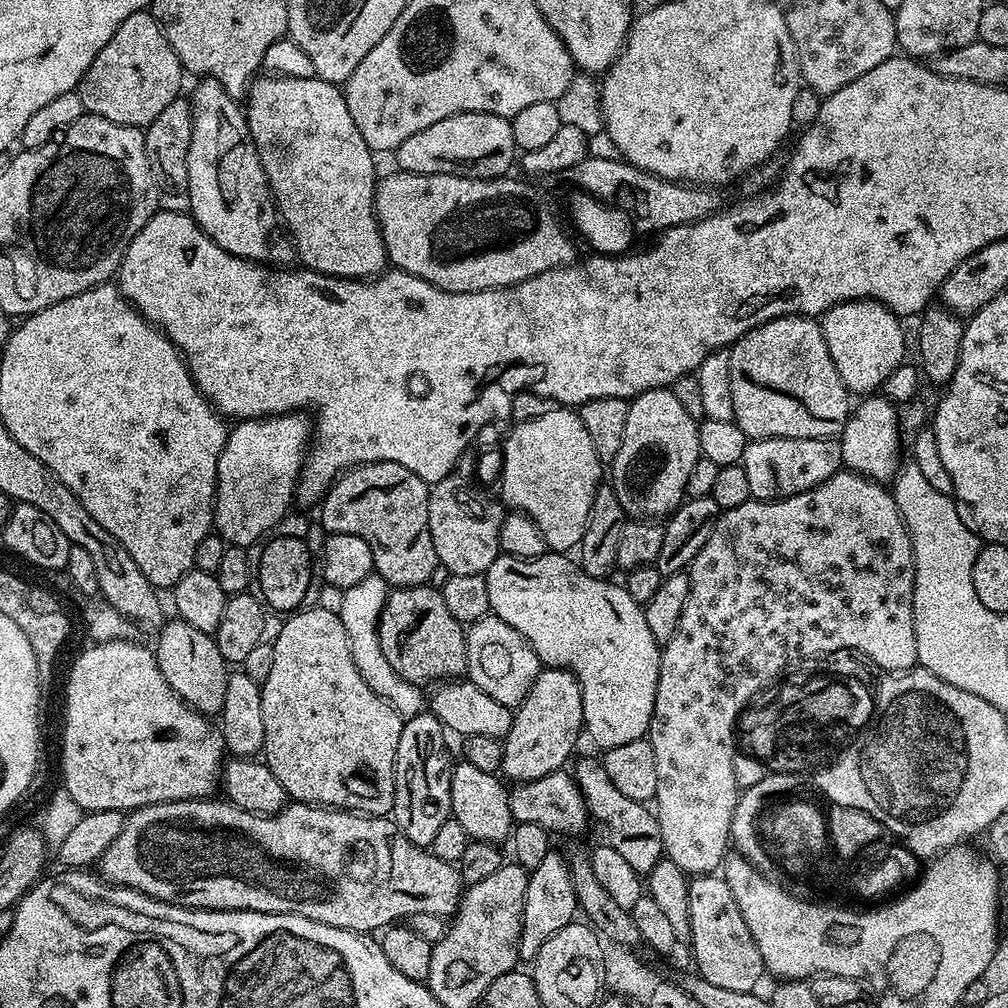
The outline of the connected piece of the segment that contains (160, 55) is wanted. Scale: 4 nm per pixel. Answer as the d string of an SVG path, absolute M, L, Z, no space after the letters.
M145 10L130 14L130 18L114 30L114 38L110 38L110 42L98 50L94 62L90 62L78 91L85 113L143 129L181 95L180 83L184 79L186 73L164 31L151 11Z

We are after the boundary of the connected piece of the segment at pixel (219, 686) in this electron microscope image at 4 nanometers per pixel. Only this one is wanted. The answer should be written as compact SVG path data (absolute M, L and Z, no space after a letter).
M179 618L169 619L159 629L158 635L160 637L154 643L154 655L158 670L162 670L162 678L166 678L172 689L201 716L219 717L222 702L226 702L230 668L222 658L215 639L202 630L194 630L194 626Z

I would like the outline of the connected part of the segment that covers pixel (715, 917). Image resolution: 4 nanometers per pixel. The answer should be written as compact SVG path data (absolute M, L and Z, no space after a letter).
M700 874L689 883L688 905L690 906L690 930L692 956L696 959L695 971L706 982L723 986L726 990L751 992L757 986L766 969L762 954L750 934L750 930L738 910L738 902L730 890L728 880L720 874Z

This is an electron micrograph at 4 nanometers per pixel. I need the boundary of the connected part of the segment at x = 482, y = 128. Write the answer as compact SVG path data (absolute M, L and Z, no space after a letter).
M463 112L418 134L410 134L406 142L394 153L399 167L414 174L450 174L451 176L469 176L475 180L495 180L509 175L508 172L518 160L518 149L514 142L514 130L509 117L485 112Z

